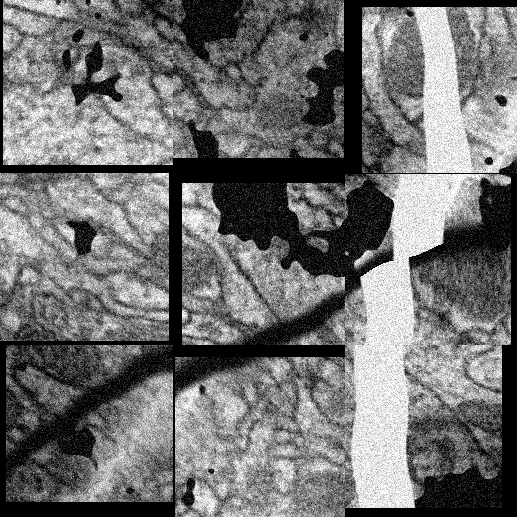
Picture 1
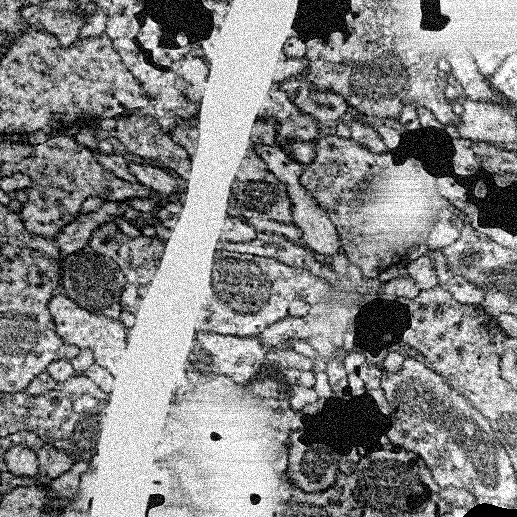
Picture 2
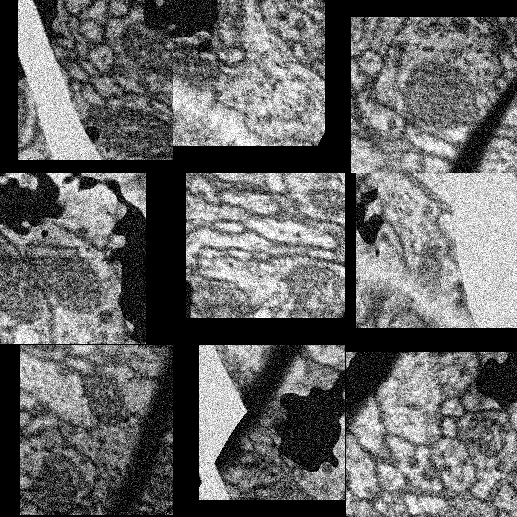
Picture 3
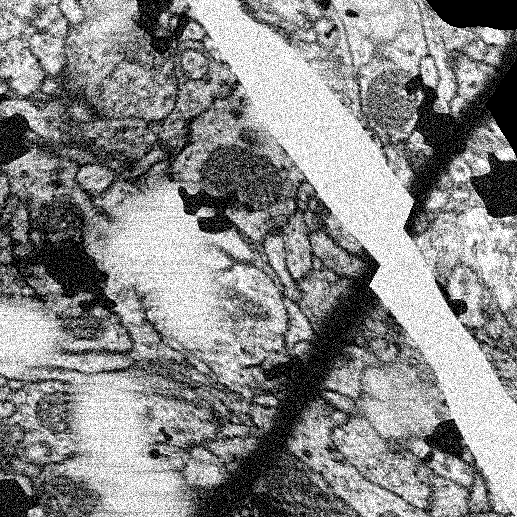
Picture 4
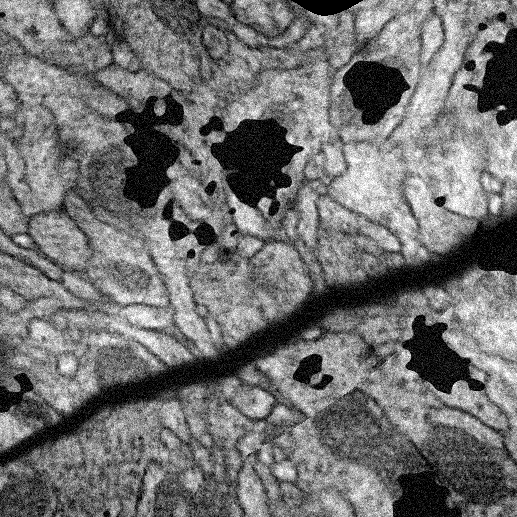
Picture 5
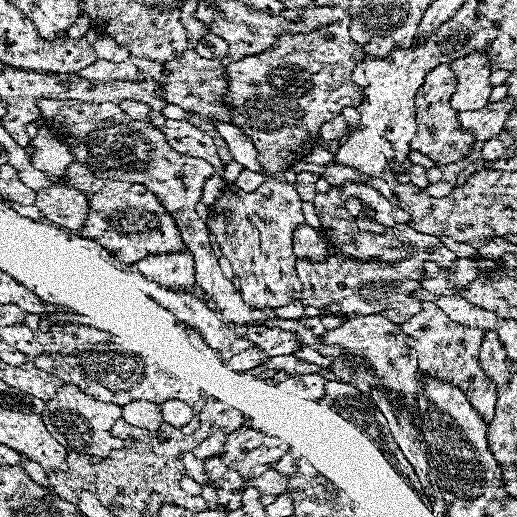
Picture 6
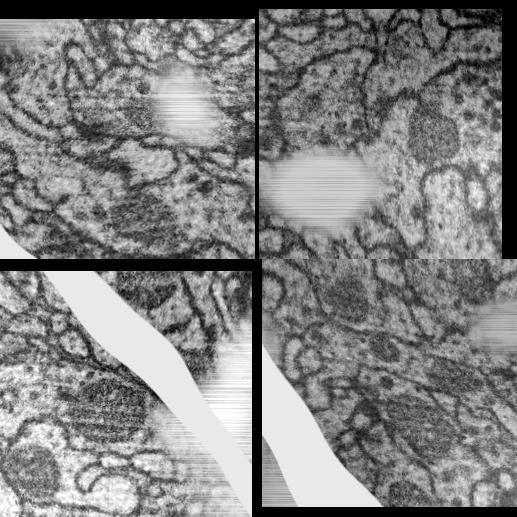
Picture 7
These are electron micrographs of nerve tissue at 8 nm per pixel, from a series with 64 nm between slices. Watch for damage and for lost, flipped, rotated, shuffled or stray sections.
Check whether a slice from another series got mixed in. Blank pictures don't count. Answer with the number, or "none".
none

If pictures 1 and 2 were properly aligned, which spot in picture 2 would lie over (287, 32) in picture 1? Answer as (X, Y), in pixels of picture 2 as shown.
(356, 0)

